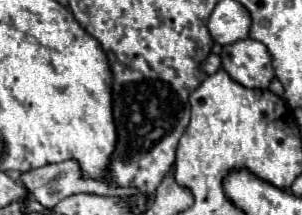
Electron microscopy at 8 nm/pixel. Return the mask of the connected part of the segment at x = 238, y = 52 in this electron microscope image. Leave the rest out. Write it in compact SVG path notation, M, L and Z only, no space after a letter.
M245 38L235 44L223 46L221 62L223 70L227 70L227 74L241 86L267 90L275 80L271 54L257 40Z

